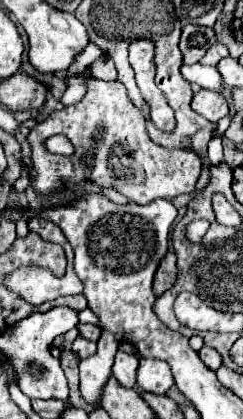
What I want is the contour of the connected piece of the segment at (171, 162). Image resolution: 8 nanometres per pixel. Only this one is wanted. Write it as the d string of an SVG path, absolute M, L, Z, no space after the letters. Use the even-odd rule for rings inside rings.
M89 79L85 83L87 93L85 97L75 103L75 105L67 105L57 113L51 113L45 121L37 123L31 133L27 135L31 149L33 149L33 165L35 165L35 189L39 193L49 193L55 191L57 187L61 187L65 181L93 181L99 187L113 187L119 193L123 193L129 201L139 203L139 205L147 205L155 199L175 199L183 193L193 193L197 179L201 175L201 159L195 153L187 153L185 149L165 149L161 145L155 145L149 135L147 135L147 127L145 127L145 115L143 111L139 111L131 99L127 97L127 89L123 87L123 83L119 81L101 81L101 79ZM63 133L67 135L67 139L75 145L75 153L73 157L61 157L61 155L51 155L43 149L43 141L51 135Z

